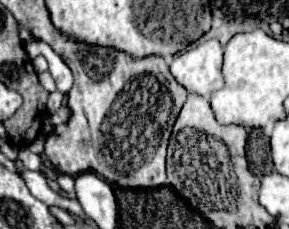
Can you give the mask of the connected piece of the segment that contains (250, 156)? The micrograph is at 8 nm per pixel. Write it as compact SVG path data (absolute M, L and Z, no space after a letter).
M251 128L247 138L247 160L249 168L255 176L265 176L273 170L271 160L271 148L269 148L269 136L261 128Z

